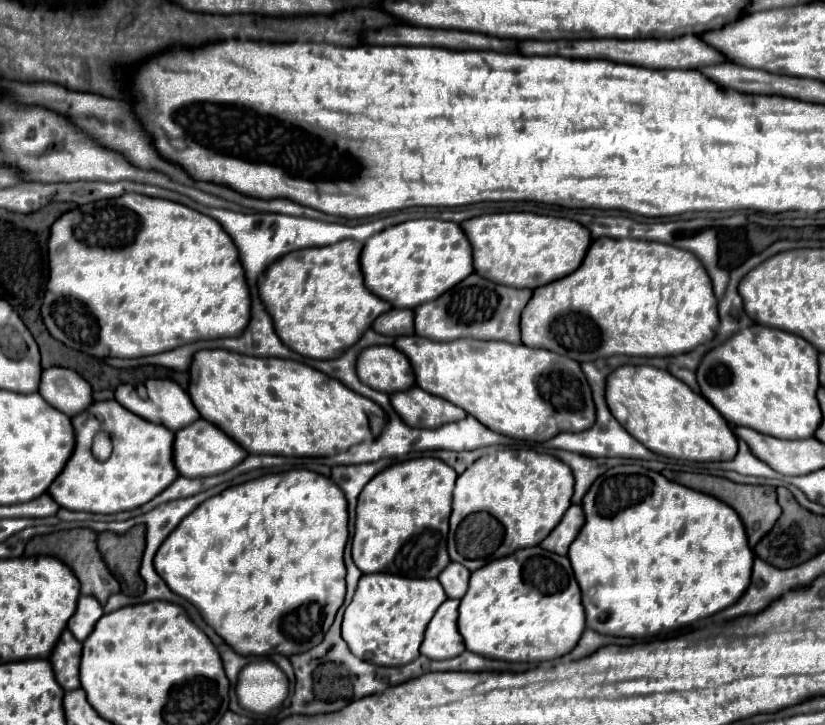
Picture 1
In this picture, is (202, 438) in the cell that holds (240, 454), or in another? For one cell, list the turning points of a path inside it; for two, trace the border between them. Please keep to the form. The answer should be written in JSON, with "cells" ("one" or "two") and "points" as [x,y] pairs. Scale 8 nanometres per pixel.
{"cells":"one","points":[[223,444]]}

